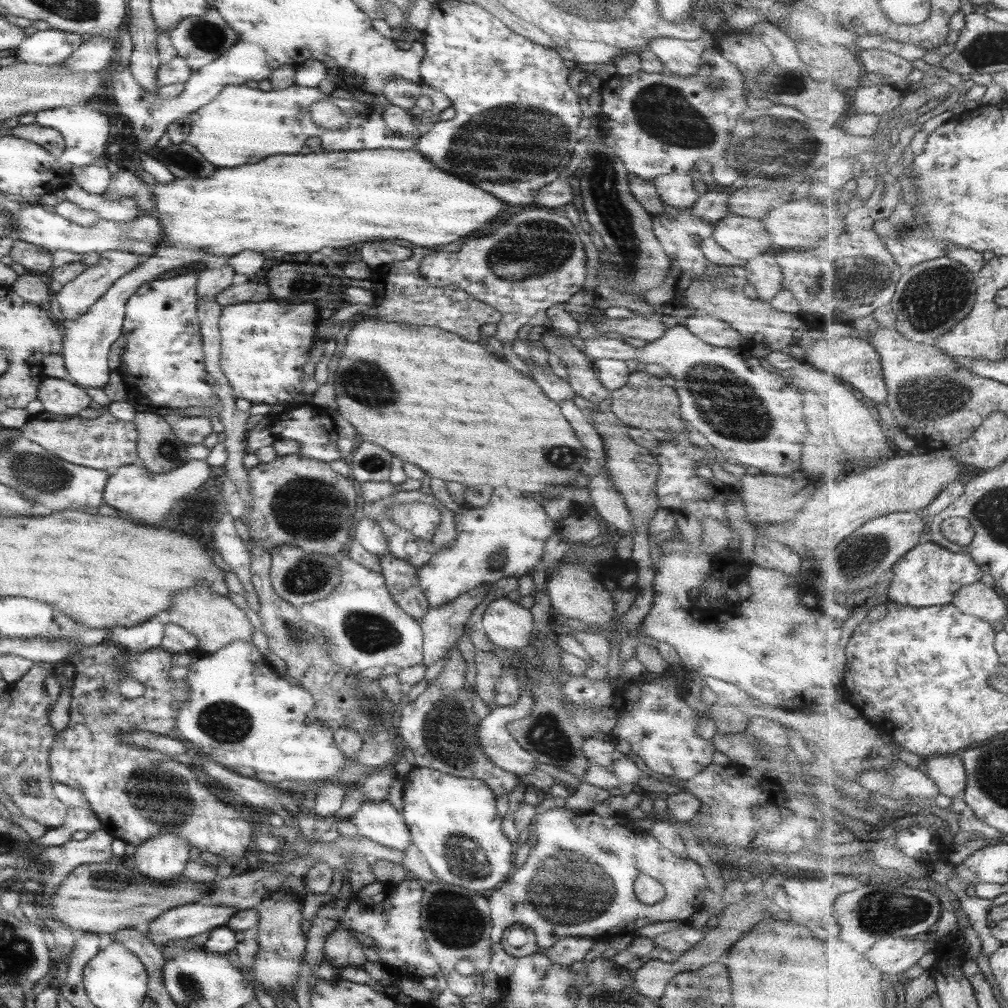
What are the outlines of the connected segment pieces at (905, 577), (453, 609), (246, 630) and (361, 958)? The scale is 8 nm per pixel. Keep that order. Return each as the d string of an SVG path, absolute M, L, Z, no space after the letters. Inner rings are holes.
M930 539L910 550L892 568L887 598L909 606L947 606L952 603L956 592L964 586L975 584L983 578L984 570L971 553L949 550Z
M505 577L493 581L492 583L487 583L477 586L477 588L468 590L447 604L442 604L441 606L433 608L429 607L419 621L420 631L422 632L423 666L433 666L439 658L444 658L444 655L448 652L448 650L450 650L450 647L455 645L458 639L462 636L462 633L464 632L464 625L468 622L469 615L471 614L473 608L475 608L475 606L483 600L483 597L487 594L487 592L489 592L489 590L491 590L491 588L499 590L499 592L505 596L509 592L517 590L517 587L518 579Z
M204 584L174 592L172 600L169 610L165 610L168 614L167 622L192 634L197 641L196 649L212 653L234 640L251 642L251 633L254 628L246 618L244 611L237 608L226 596L211 592Z
M338 926L335 930L331 931L327 938L325 938L325 944L323 944L323 960L327 961L336 974L339 974L341 969L345 968L346 966L354 966L354 967L362 967L363 964L366 962L365 956L363 955L363 947L358 943L357 939L354 939L349 935L348 932L353 932L353 930L348 930L348 928L342 928L342 926Z

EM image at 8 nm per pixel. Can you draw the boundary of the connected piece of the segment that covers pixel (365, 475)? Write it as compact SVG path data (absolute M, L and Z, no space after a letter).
M362 442L347 459L348 472L358 483L388 480L391 454L370 442Z

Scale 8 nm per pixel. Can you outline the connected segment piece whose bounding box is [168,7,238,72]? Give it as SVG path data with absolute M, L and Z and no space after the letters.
M210 7L205 9L199 16L188 16L180 20L168 32L168 37L176 56L184 58L193 72L214 61L220 54L231 48L238 36L221 18L217 10Z

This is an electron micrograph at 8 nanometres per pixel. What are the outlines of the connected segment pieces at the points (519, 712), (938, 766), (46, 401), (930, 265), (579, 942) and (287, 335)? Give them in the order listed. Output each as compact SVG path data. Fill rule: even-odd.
M521 688L520 695L511 706L491 705L489 713L482 719L478 719L477 723L477 740L483 754L495 765L508 773L521 776L521 774L529 774L534 770L534 762L536 760L521 748L507 732L506 724L510 721L517 720L529 712L532 698L528 688Z
M943 755L925 759L925 772L934 780L941 793L962 798L968 788L968 772L958 755Z
M48 377L37 385L36 400L43 406L43 412L64 418L77 417L79 411L93 405L83 388Z
M949 256L928 260L905 270L897 283L895 296L890 304L897 315L895 330L900 331L900 334L908 340L935 345L943 334L953 330L973 310L978 295L976 275L967 265L961 264Z
M587 937L560 938L542 953L551 964L557 966L571 966L574 962L583 961L584 956L593 948L593 943L598 939Z
M240 302L239 304L230 304L220 307L220 315L218 318L218 332L220 337L220 356L219 356L219 371L225 377L225 381L231 387L233 397L243 398L251 404L267 404L269 406L277 404L285 404L295 394L300 394L301 390L301 366L307 358L307 350L313 344L313 334L315 334L315 326L317 326L317 306L313 304L279 304L279 302Z

